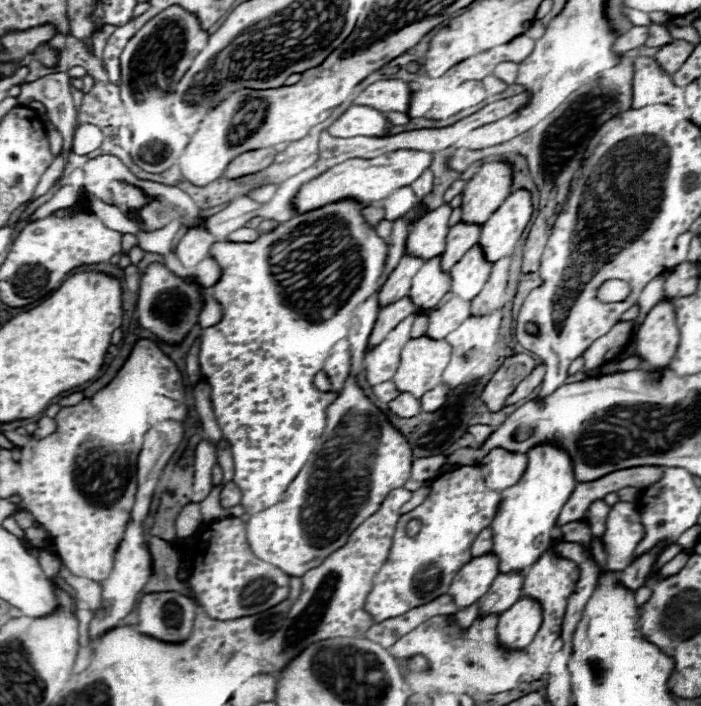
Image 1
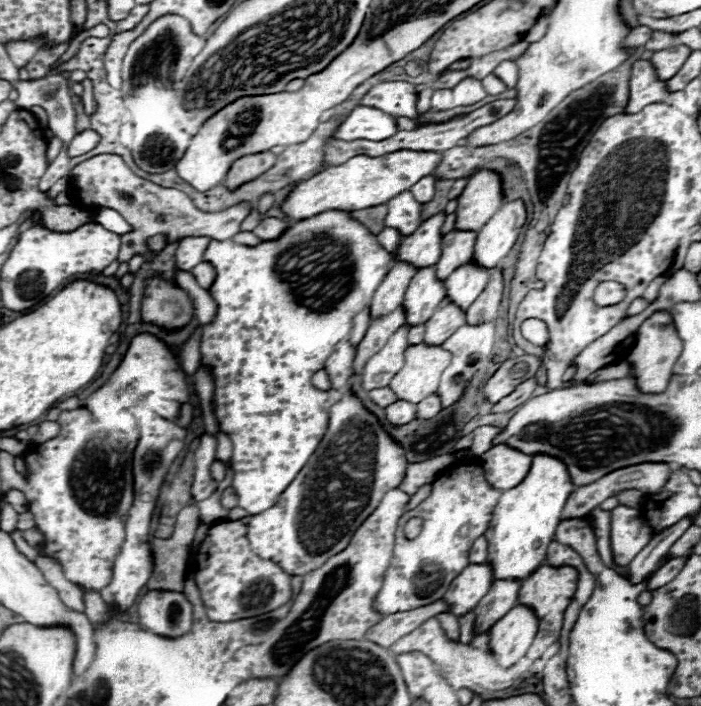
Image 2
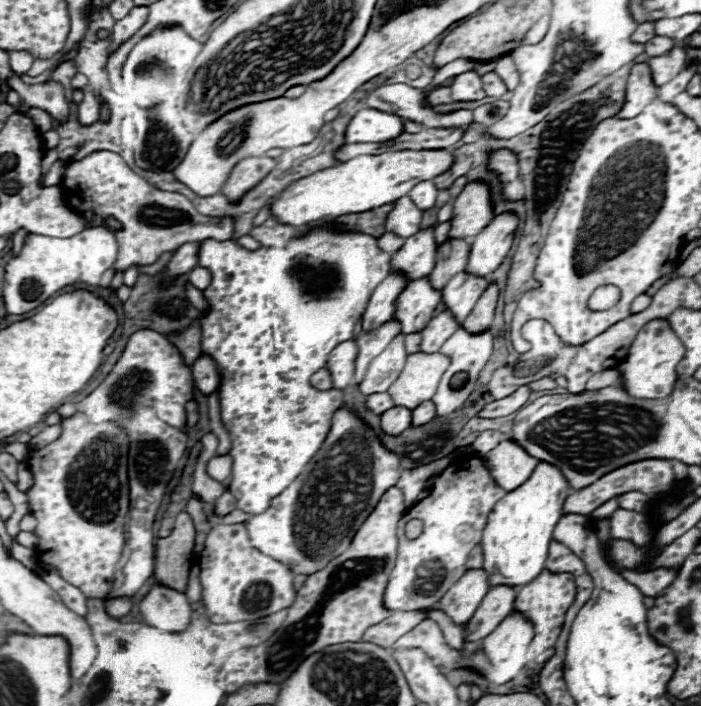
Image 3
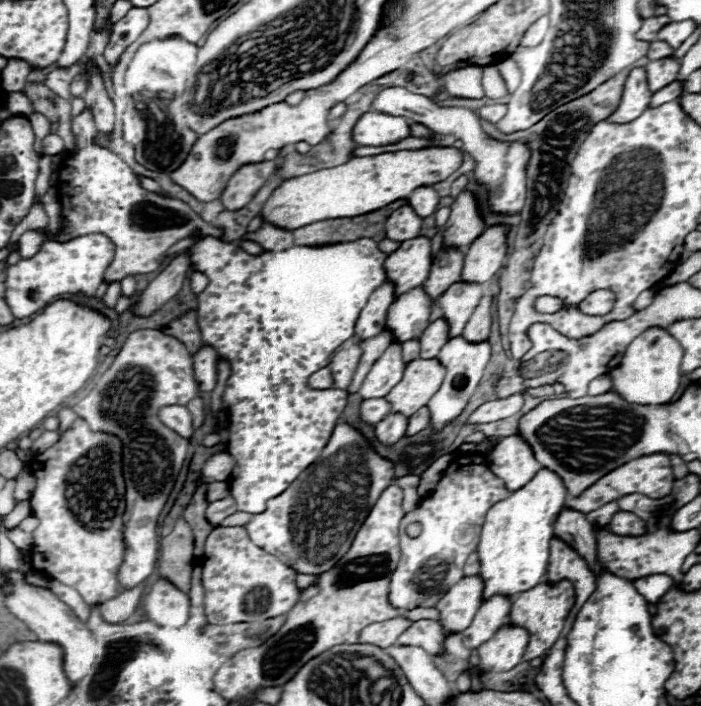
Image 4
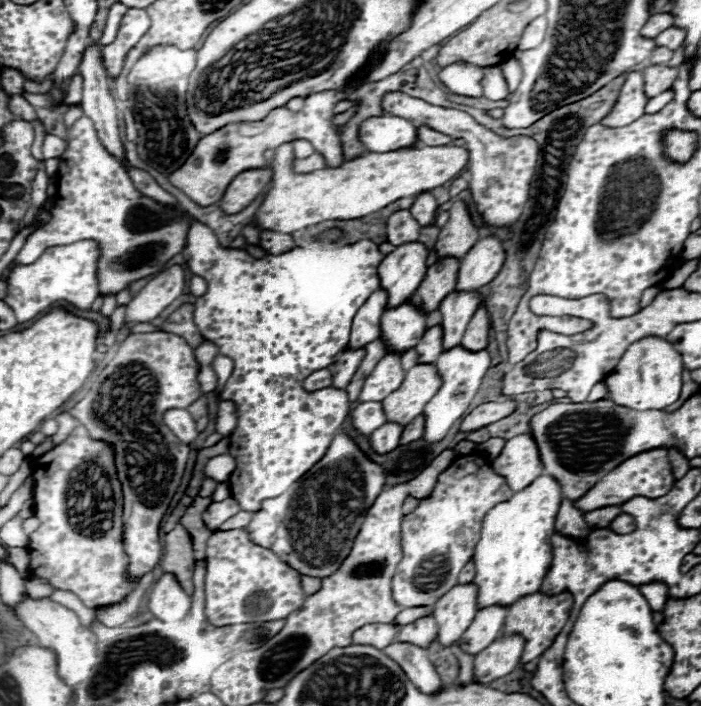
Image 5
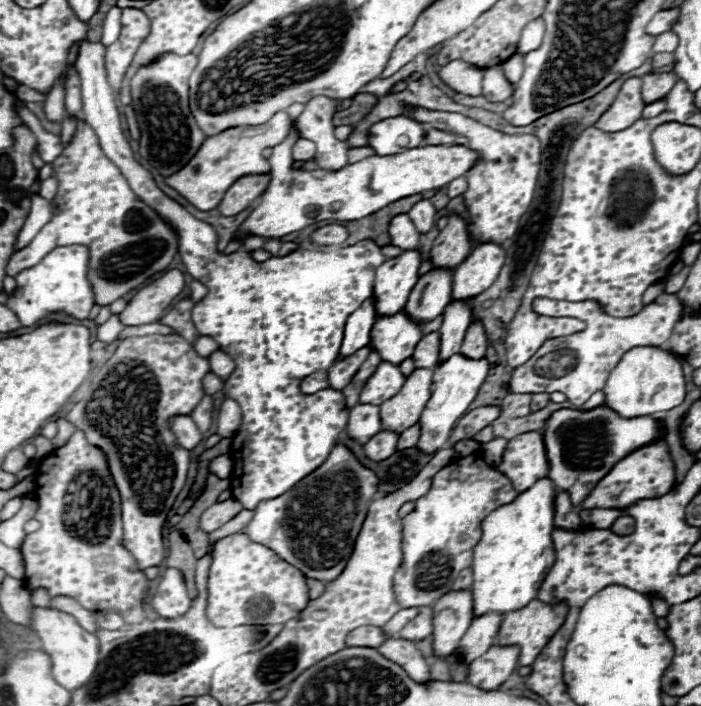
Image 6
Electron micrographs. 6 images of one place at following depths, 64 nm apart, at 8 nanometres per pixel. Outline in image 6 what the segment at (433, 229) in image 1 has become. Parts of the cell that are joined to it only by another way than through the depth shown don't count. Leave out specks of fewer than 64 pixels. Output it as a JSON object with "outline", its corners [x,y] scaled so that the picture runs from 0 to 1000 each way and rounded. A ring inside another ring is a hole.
{"outline":[[[576,354],[568,365],[556,365],[539,377],[531,416],[531,422],[539,422],[539,433],[534,433],[534,439],[539,439],[539,450],[565,445],[576,436],[591,402],[596,399],[596,380],[596,354]]]}

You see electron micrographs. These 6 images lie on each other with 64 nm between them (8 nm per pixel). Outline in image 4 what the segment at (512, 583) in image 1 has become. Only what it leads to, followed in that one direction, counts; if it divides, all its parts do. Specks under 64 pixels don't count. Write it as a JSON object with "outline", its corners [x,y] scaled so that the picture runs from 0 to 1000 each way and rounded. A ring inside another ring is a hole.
{"outline":[[[705,844],[688,853],[673,884],[659,895],[662,915],[668,921],[676,921],[690,909],[696,909],[725,881],[725,870],[728,870],[728,847],[722,844]]]}

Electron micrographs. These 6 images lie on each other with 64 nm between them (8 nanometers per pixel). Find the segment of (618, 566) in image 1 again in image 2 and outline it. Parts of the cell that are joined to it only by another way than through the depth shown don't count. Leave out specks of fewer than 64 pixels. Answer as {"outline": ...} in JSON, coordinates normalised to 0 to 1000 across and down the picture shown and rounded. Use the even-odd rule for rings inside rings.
{"outline":[[[879,717],[873,725],[870,739],[870,765],[876,793],[884,802],[896,802],[902,790],[927,768],[930,751],[924,739],[916,734],[913,722],[896,717]]]}

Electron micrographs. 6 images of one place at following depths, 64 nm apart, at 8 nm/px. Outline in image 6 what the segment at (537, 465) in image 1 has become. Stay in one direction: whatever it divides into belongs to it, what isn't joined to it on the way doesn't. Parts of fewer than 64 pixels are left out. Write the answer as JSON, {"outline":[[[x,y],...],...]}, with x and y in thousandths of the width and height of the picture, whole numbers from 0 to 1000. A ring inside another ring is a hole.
{"outline":[[[773,677],[756,694],[739,700],[733,711],[713,717],[688,737],[688,762],[676,773],[673,796],[676,875],[699,867],[725,870],[765,847],[793,793],[785,762],[790,751],[790,703],[793,688],[785,677]]]}

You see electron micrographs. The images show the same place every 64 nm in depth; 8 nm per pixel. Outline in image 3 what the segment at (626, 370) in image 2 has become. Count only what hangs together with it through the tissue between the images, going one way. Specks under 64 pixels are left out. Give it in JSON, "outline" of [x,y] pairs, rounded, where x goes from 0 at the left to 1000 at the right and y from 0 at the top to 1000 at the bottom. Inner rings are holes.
{"outline":[[[869,521],[845,533],[836,544],[836,551],[849,554],[872,545],[880,545],[883,542],[882,535],[884,535],[882,524],[879,521]]]}

